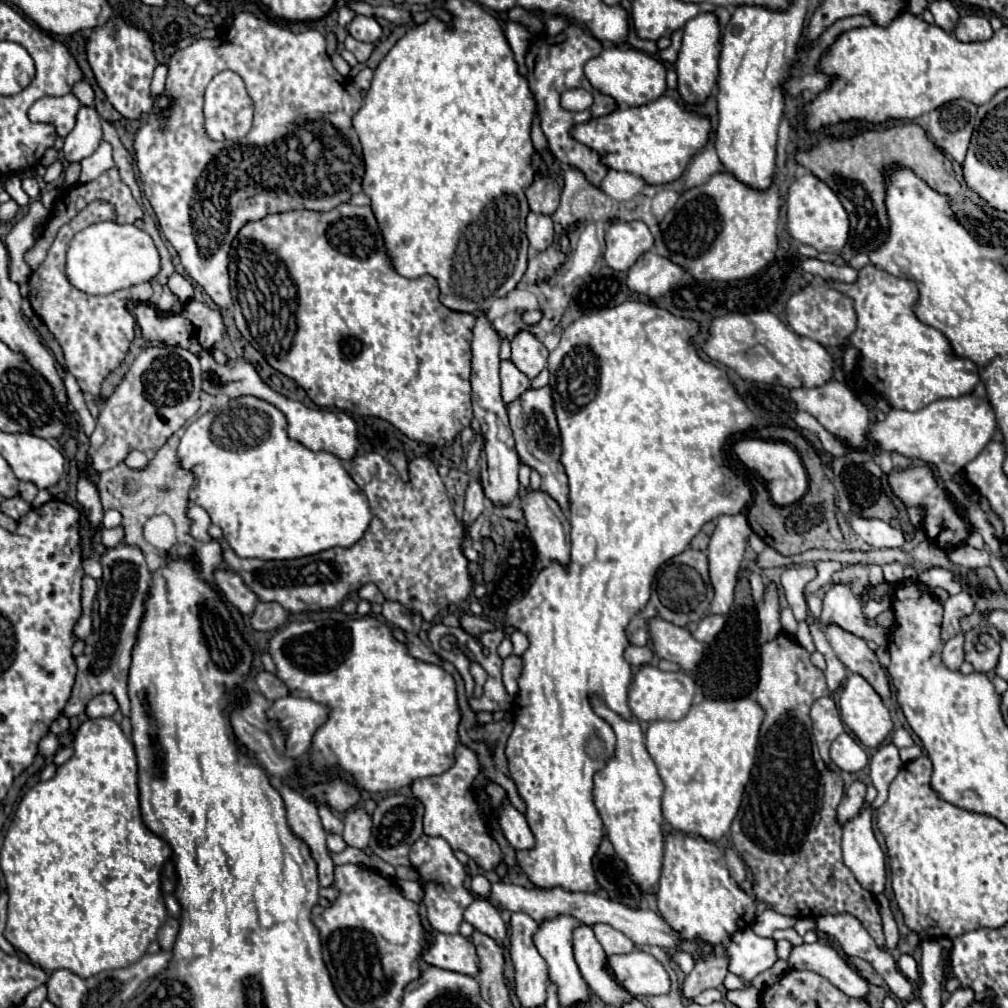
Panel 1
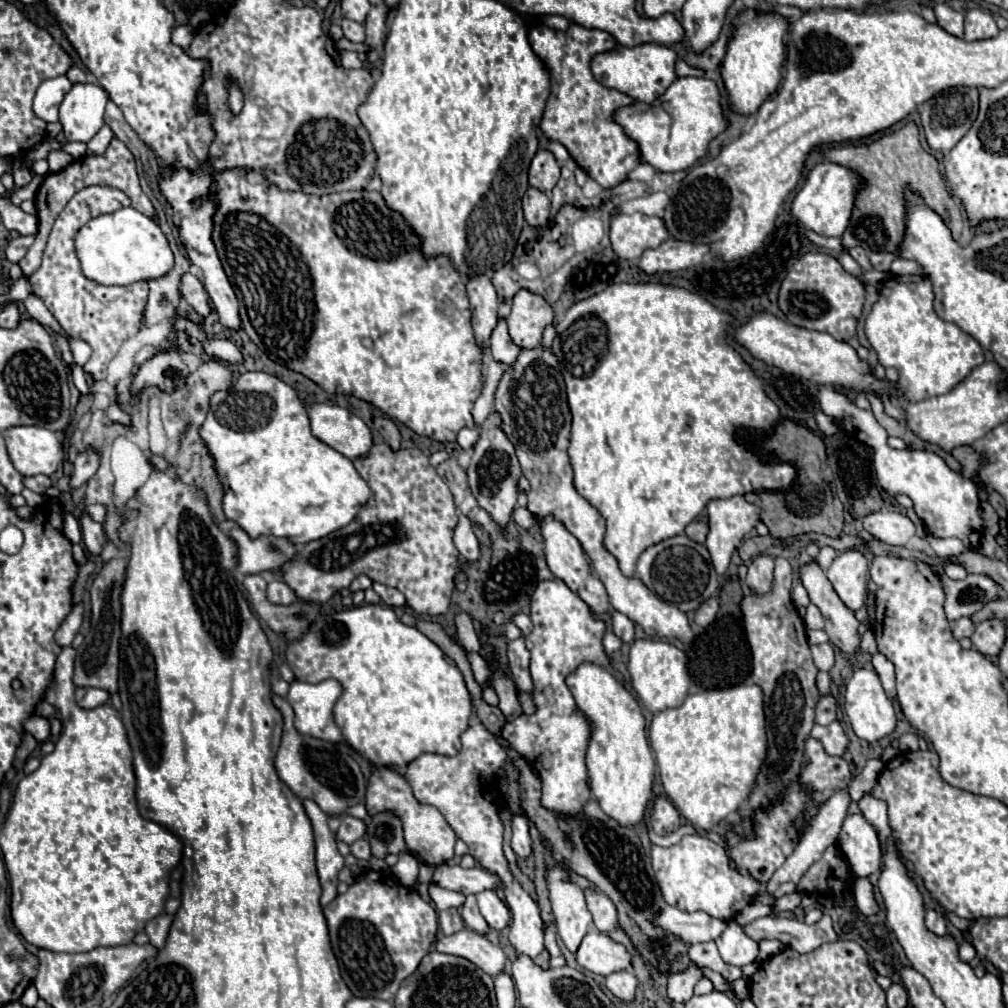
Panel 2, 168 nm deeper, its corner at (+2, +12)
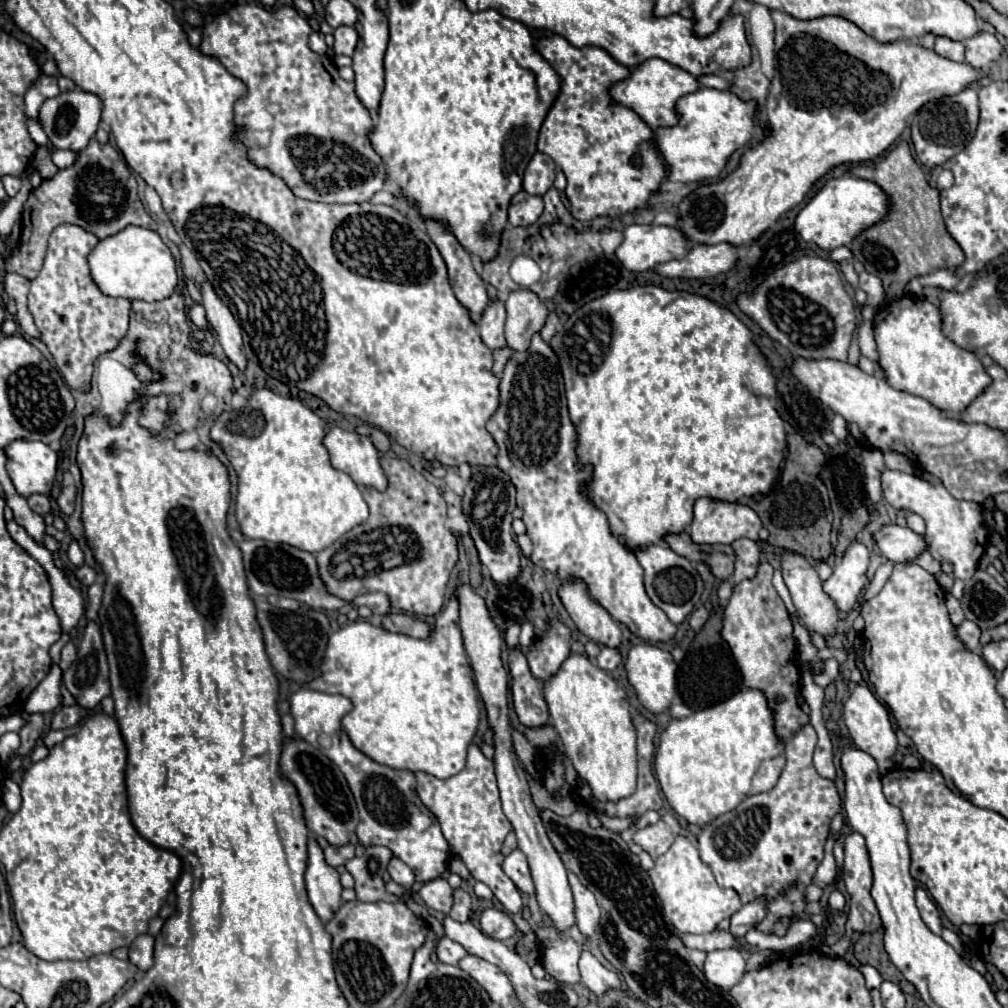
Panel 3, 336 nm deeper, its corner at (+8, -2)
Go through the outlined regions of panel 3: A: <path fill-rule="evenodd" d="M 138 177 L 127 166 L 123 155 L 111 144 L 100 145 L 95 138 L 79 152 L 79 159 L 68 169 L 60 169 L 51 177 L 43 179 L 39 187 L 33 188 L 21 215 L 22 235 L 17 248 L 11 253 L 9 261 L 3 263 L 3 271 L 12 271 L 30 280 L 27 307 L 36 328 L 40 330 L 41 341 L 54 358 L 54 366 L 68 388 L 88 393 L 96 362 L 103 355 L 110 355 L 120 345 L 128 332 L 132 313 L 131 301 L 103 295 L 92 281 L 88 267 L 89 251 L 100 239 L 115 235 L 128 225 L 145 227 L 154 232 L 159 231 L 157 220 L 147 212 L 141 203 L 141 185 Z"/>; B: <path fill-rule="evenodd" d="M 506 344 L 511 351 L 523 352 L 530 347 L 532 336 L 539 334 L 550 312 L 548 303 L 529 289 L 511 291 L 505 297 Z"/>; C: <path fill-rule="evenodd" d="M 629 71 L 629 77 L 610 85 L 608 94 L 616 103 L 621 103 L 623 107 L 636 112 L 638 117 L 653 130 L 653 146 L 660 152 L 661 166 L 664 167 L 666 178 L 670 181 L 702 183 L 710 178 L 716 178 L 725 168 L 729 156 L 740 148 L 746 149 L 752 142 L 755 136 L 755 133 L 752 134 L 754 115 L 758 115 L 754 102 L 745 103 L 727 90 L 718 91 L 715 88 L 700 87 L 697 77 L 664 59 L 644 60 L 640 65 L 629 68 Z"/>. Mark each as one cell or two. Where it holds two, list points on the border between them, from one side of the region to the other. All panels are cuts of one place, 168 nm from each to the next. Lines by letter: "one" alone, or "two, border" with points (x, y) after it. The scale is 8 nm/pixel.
A: two, border (99, 239), (79, 224), (62, 222), (49, 234), (41, 267), (30, 280)
B: one
C: two, border (700, 87), (684, 94), (675, 102), (675, 124), (659, 126), (653, 130)

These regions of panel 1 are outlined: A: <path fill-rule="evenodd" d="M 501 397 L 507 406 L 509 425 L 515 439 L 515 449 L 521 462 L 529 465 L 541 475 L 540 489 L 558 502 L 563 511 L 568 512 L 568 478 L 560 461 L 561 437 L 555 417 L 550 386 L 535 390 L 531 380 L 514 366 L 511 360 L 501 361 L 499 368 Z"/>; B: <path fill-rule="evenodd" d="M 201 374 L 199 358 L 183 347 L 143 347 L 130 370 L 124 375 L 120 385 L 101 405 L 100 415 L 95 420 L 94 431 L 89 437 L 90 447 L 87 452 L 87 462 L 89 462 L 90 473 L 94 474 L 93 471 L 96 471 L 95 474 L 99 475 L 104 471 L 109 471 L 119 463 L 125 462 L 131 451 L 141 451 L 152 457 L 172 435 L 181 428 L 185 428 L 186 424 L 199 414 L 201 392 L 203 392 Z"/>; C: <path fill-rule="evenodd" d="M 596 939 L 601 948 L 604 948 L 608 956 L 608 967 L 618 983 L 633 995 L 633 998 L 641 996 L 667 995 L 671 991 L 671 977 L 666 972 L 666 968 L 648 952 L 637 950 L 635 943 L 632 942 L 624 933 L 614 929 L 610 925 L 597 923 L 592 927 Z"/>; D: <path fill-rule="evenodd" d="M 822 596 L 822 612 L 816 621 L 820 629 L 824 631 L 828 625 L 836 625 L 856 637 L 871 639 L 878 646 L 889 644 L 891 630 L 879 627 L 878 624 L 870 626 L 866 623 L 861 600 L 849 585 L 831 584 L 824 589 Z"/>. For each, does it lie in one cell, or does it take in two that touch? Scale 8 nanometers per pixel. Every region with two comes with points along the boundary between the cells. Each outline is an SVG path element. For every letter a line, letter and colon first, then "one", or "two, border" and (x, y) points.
A: two, border (530, 388), (528, 387), (510, 404), (506, 405)
B: one
C: two, border (635, 949), (630, 952), (608, 956)
D: one

